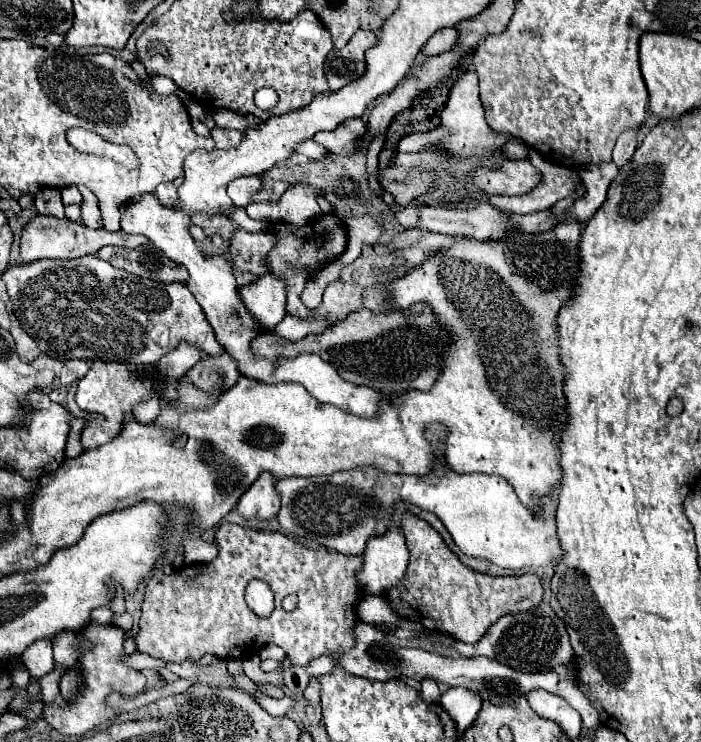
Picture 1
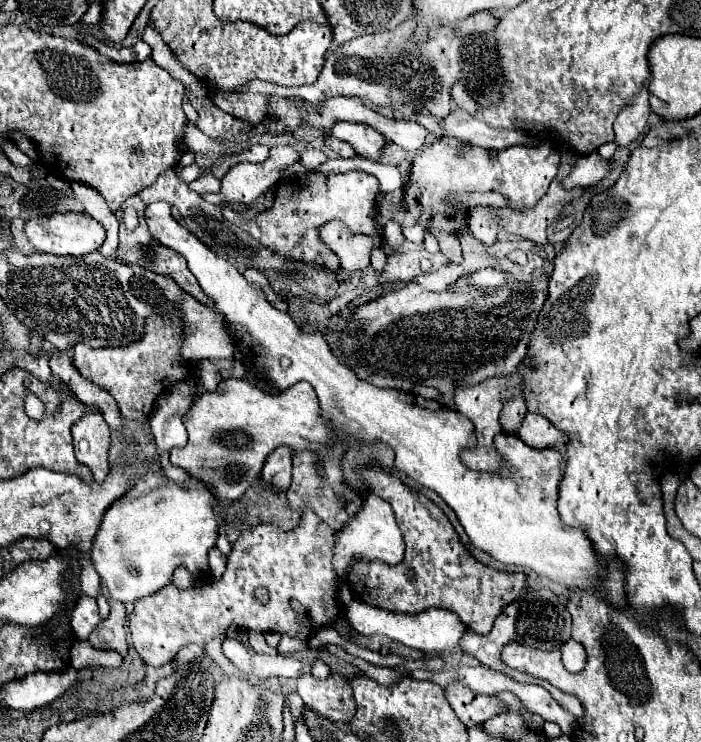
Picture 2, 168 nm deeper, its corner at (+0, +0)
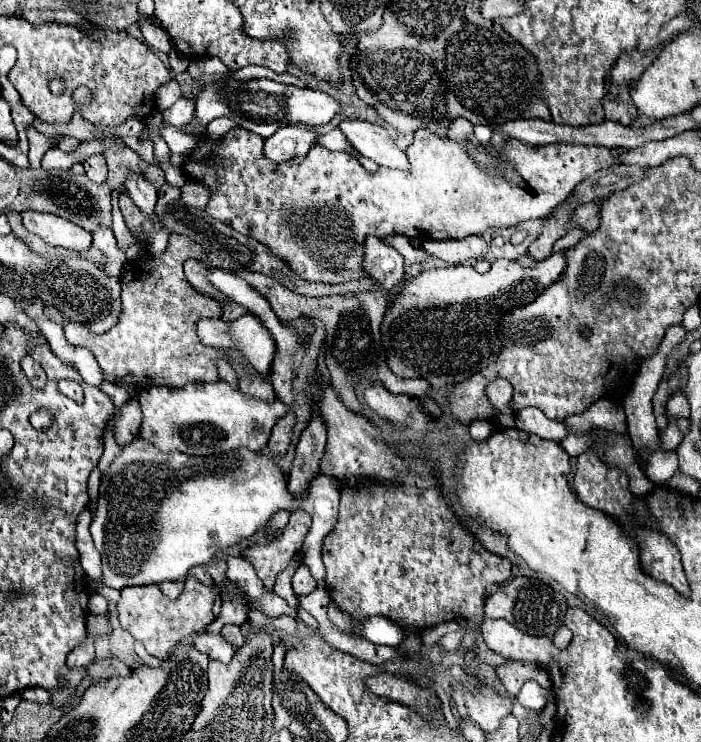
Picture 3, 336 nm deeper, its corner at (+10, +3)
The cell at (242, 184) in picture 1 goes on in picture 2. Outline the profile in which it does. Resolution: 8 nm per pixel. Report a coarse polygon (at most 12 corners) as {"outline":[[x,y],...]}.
{"outline":[[274,145],[264,163],[236,163],[208,203],[250,203],[300,161]]}

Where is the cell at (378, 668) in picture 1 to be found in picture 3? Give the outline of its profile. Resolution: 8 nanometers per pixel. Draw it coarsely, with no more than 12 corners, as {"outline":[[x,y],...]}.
{"outline":[[200,632],[196,650],[214,660],[232,660],[237,647],[219,634]]}

